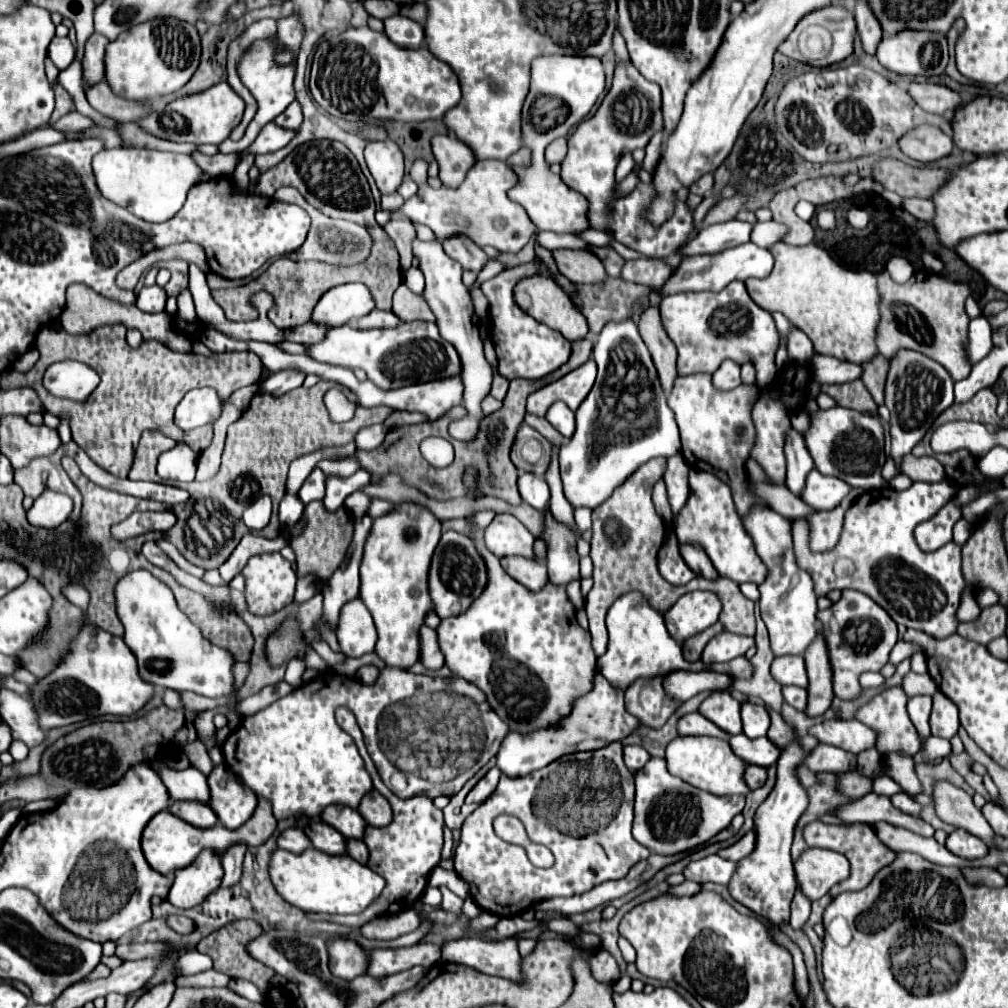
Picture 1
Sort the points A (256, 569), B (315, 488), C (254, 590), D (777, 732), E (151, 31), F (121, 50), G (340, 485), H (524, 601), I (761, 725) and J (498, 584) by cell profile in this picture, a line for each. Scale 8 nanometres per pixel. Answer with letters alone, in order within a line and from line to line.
A C
B
D
E F
G
H J
I

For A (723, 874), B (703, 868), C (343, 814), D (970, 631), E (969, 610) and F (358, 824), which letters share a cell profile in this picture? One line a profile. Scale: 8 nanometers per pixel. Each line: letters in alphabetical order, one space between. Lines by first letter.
A B
C F
D
E

